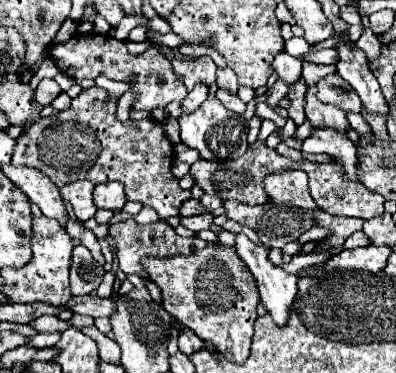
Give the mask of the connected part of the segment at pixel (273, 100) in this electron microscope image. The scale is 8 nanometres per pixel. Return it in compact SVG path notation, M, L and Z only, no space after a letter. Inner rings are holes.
M276 80L276 82L268 88L268 92L266 92L266 102L268 102L274 110L278 110L282 116L286 116L288 112L282 110L282 108L278 108L278 102L280 102L286 94L288 94L288 84L284 84L284 80Z

